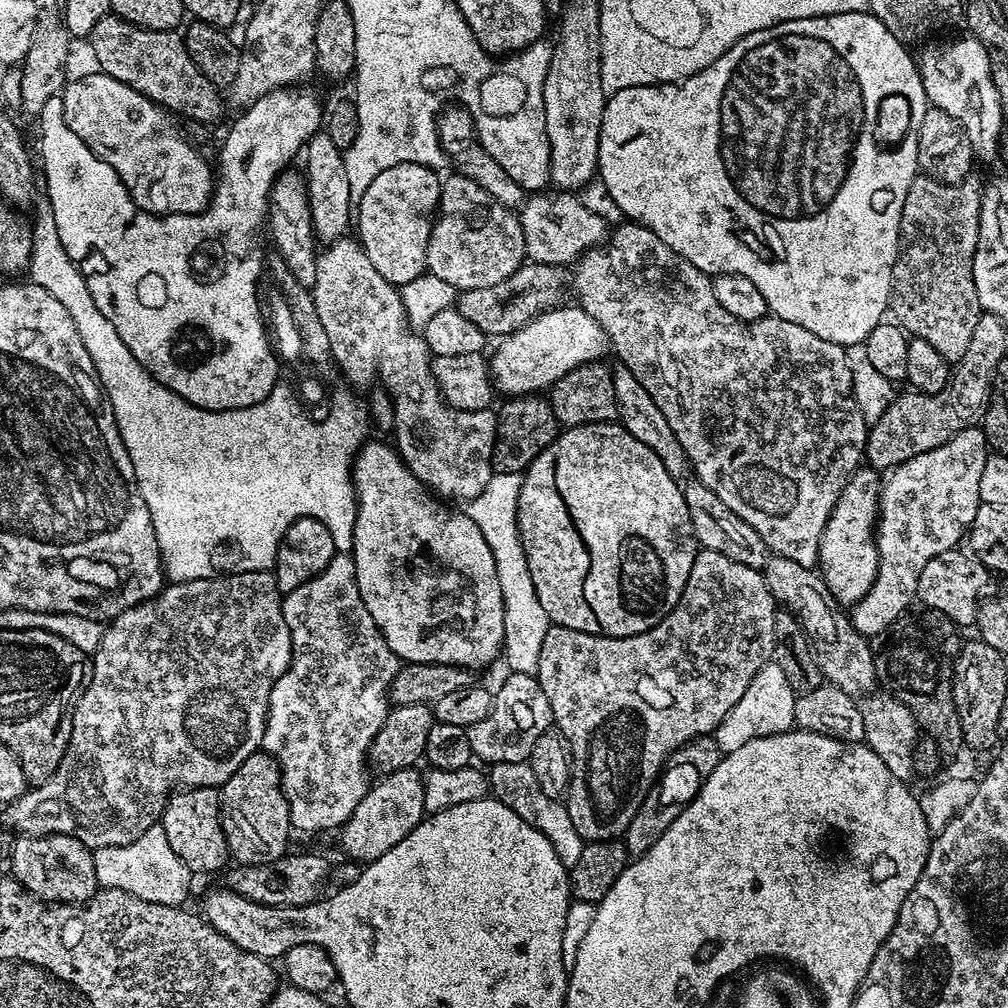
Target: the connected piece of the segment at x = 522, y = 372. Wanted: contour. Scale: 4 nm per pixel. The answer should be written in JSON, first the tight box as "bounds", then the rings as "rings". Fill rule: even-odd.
{"bounds":[490,306,606,397],"rings":[[[561,306],[552,308],[549,312],[538,314],[526,326],[522,326],[517,332],[503,337],[499,341],[496,353],[490,356],[490,375],[491,383],[497,393],[505,392],[505,397],[526,396],[529,394],[540,394],[545,390],[551,389],[570,370],[574,370],[583,364],[590,364],[601,359],[606,348],[606,337],[600,323],[590,314],[586,314],[584,309],[579,306],[567,308]]]}

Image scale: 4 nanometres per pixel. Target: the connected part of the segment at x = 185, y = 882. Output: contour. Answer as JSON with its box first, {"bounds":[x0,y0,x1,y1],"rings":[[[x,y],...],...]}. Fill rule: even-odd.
{"bounds":[92,823,194,908],"rings":[[[163,823],[150,826],[134,842],[122,846],[106,846],[95,849],[92,853],[94,874],[100,888],[126,890],[126,894],[134,894],[134,898],[142,898],[151,904],[161,904],[175,908],[183,905],[188,896],[188,887],[192,884],[194,873],[174,854],[170,842],[166,838]]]}

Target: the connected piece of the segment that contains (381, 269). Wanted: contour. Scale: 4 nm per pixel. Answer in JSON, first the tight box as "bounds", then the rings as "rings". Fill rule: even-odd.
{"bounds":[358,164,441,286],"rings":[[[399,164],[398,166],[390,166],[390,170],[382,170],[382,174],[371,177],[365,186],[365,192],[358,196],[358,204],[360,200],[360,236],[358,235],[358,243],[364,249],[365,254],[370,258],[370,262],[374,266],[374,270],[378,270],[378,274],[382,274],[382,278],[386,278],[391,284],[401,286],[410,282],[414,278],[418,278],[426,268],[426,250],[428,249],[428,239],[432,233],[432,221],[434,213],[437,211],[440,203],[440,186],[441,177],[436,177],[437,173],[431,168],[422,166],[421,164]]]}

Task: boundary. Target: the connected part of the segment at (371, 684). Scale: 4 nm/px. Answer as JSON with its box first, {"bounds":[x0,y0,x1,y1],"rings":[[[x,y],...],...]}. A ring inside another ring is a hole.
{"bounds":[263,554,402,832],"rings":[[[336,554],[332,561],[316,576],[310,577],[307,582],[298,586],[293,592],[287,593],[283,597],[282,607],[284,610],[284,621],[288,627],[288,634],[292,643],[292,657],[288,663],[287,670],[284,671],[284,679],[280,680],[280,684],[277,684],[276,691],[272,696],[272,713],[268,725],[267,745],[263,751],[268,756],[273,756],[271,759],[279,771],[280,789],[284,792],[285,800],[289,806],[291,827],[296,830],[301,828],[304,832],[324,832],[327,828],[333,828],[334,830],[348,820],[350,814],[354,812],[354,806],[358,806],[358,802],[362,802],[362,798],[368,793],[370,787],[370,779],[368,780],[369,765],[366,763],[368,747],[372,744],[372,740],[376,737],[378,730],[384,725],[384,719],[388,717],[390,708],[386,703],[385,696],[391,687],[392,679],[398,674],[402,661],[399,656],[396,656],[390,650],[388,644],[378,640],[376,642],[374,639],[366,636],[360,637],[354,630],[354,628],[371,629],[373,623],[366,606],[360,598],[360,592],[357,590],[356,571],[354,570],[351,555]]]}

